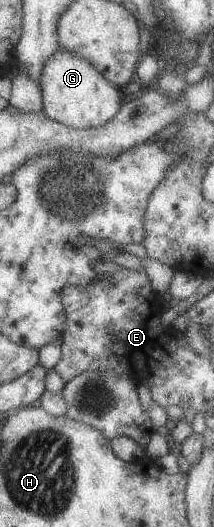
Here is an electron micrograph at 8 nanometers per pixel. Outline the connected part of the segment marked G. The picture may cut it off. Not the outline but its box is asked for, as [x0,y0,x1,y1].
[39,49,121,129]

